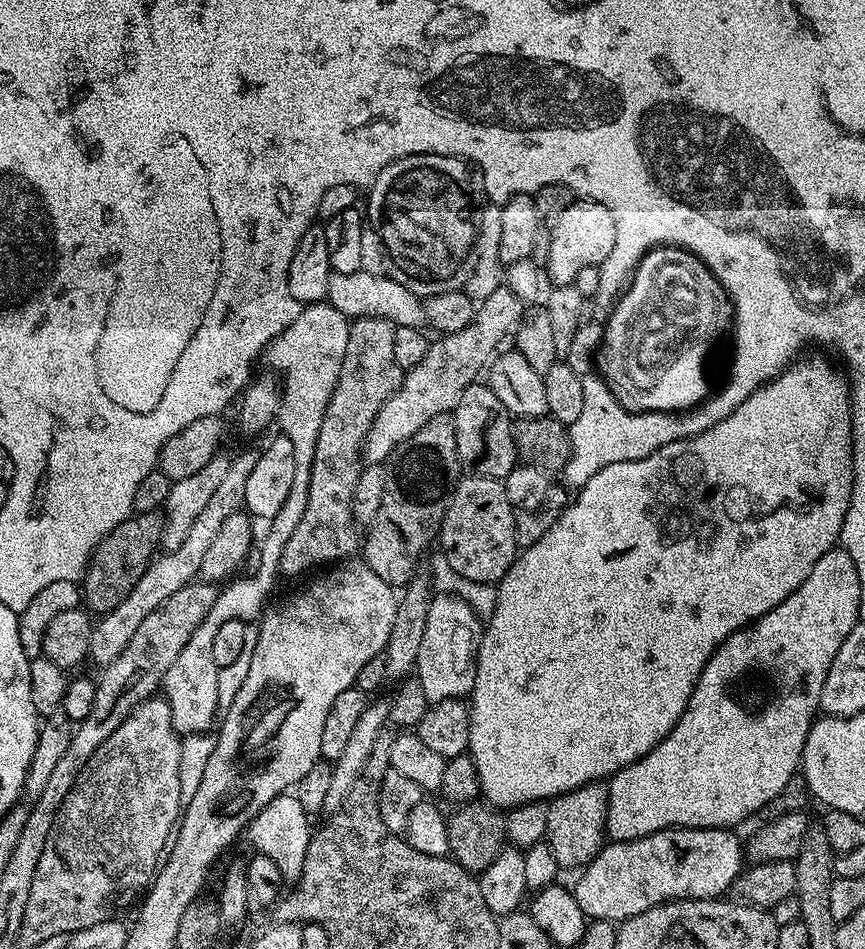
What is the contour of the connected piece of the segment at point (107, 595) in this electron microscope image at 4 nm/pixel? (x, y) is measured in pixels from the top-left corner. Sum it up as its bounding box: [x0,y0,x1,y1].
[82,511,165,614]

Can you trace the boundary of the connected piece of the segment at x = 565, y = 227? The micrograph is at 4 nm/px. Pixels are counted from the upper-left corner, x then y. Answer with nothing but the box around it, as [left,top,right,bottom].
[546,198,618,286]

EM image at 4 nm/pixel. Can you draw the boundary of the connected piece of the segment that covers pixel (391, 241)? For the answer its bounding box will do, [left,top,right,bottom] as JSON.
[366,154,478,298]

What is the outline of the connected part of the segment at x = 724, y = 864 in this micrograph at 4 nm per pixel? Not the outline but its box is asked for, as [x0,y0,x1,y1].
[574,828,746,922]

